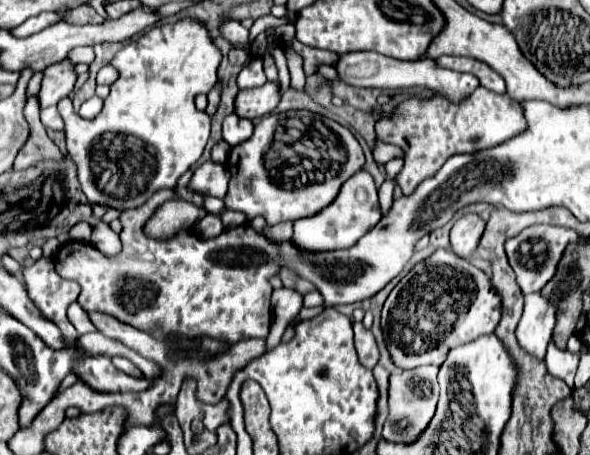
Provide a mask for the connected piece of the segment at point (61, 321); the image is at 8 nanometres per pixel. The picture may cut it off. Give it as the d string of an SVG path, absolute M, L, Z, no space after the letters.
M40 258L32 266L22 270L28 286L30 300L42 310L42 314L58 324L66 340L78 340L76 328L66 318L66 308L78 298L80 286L76 282L66 282L54 272L54 262L50 258Z

